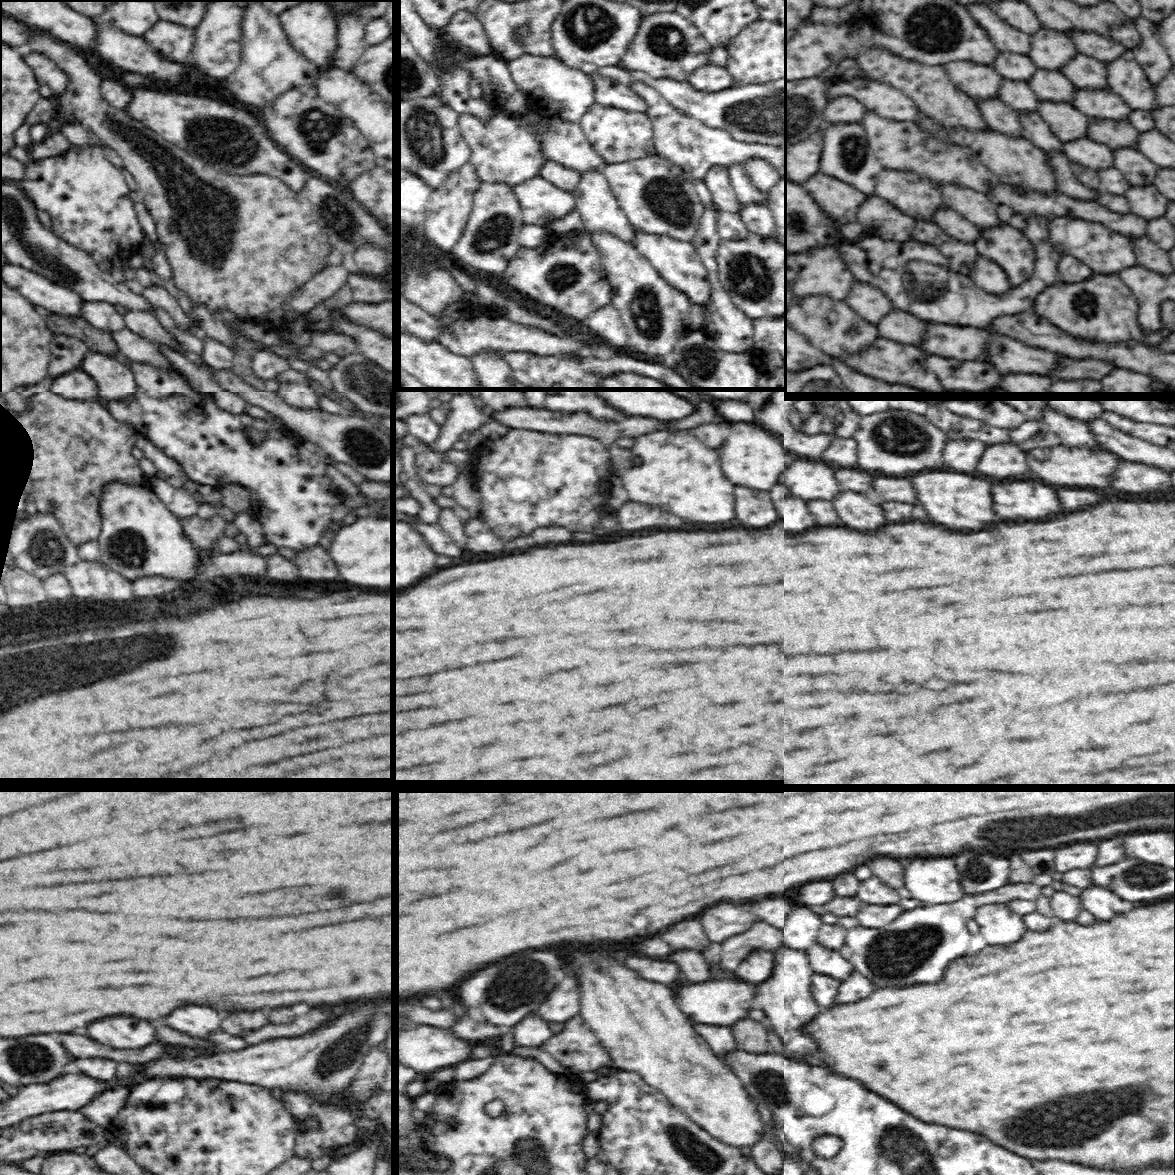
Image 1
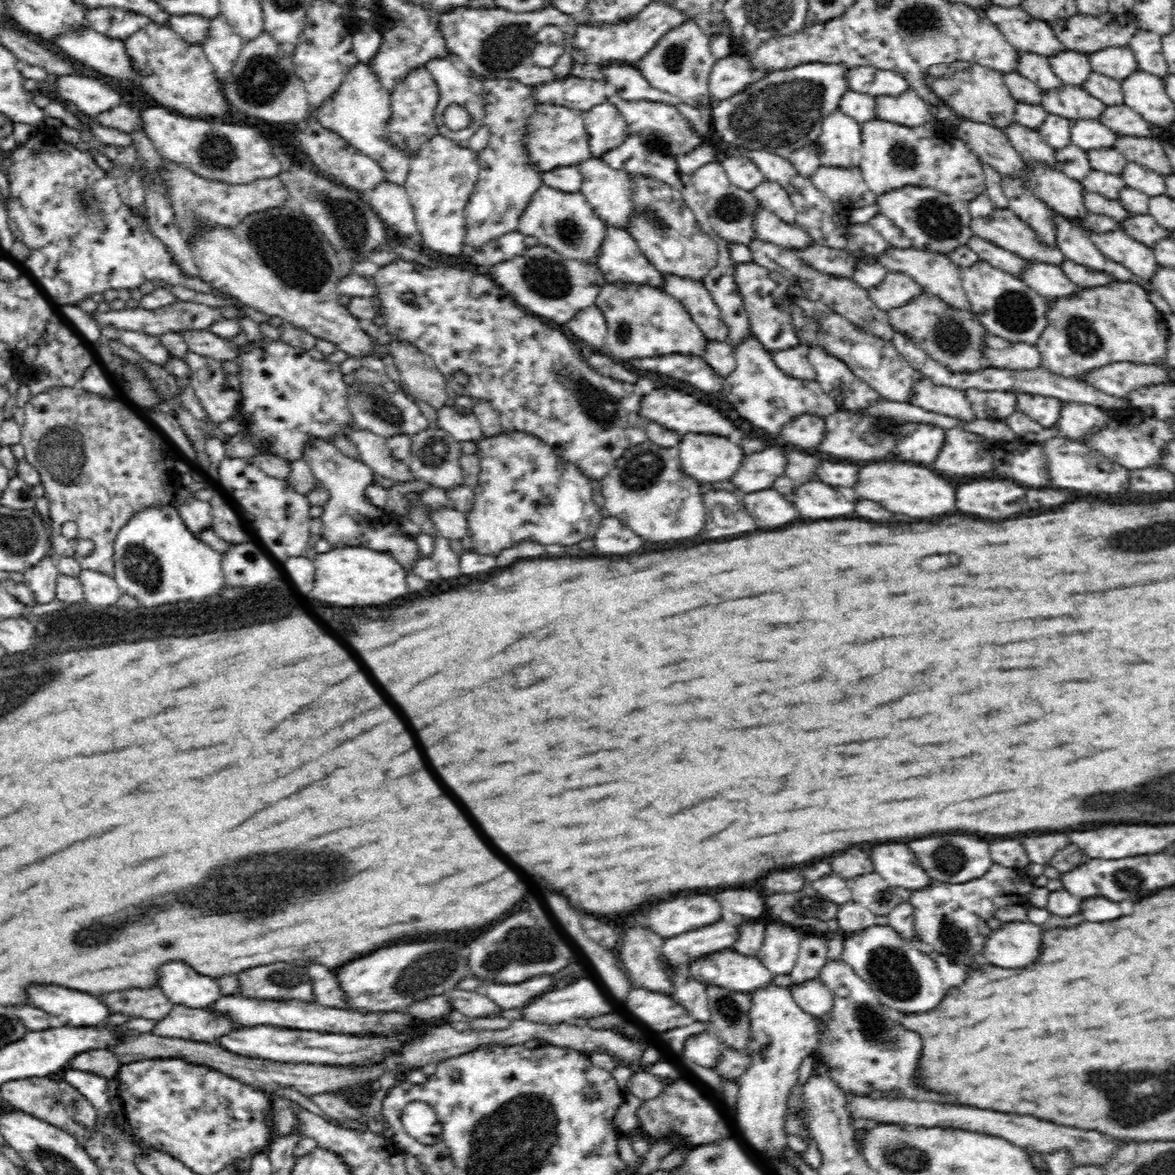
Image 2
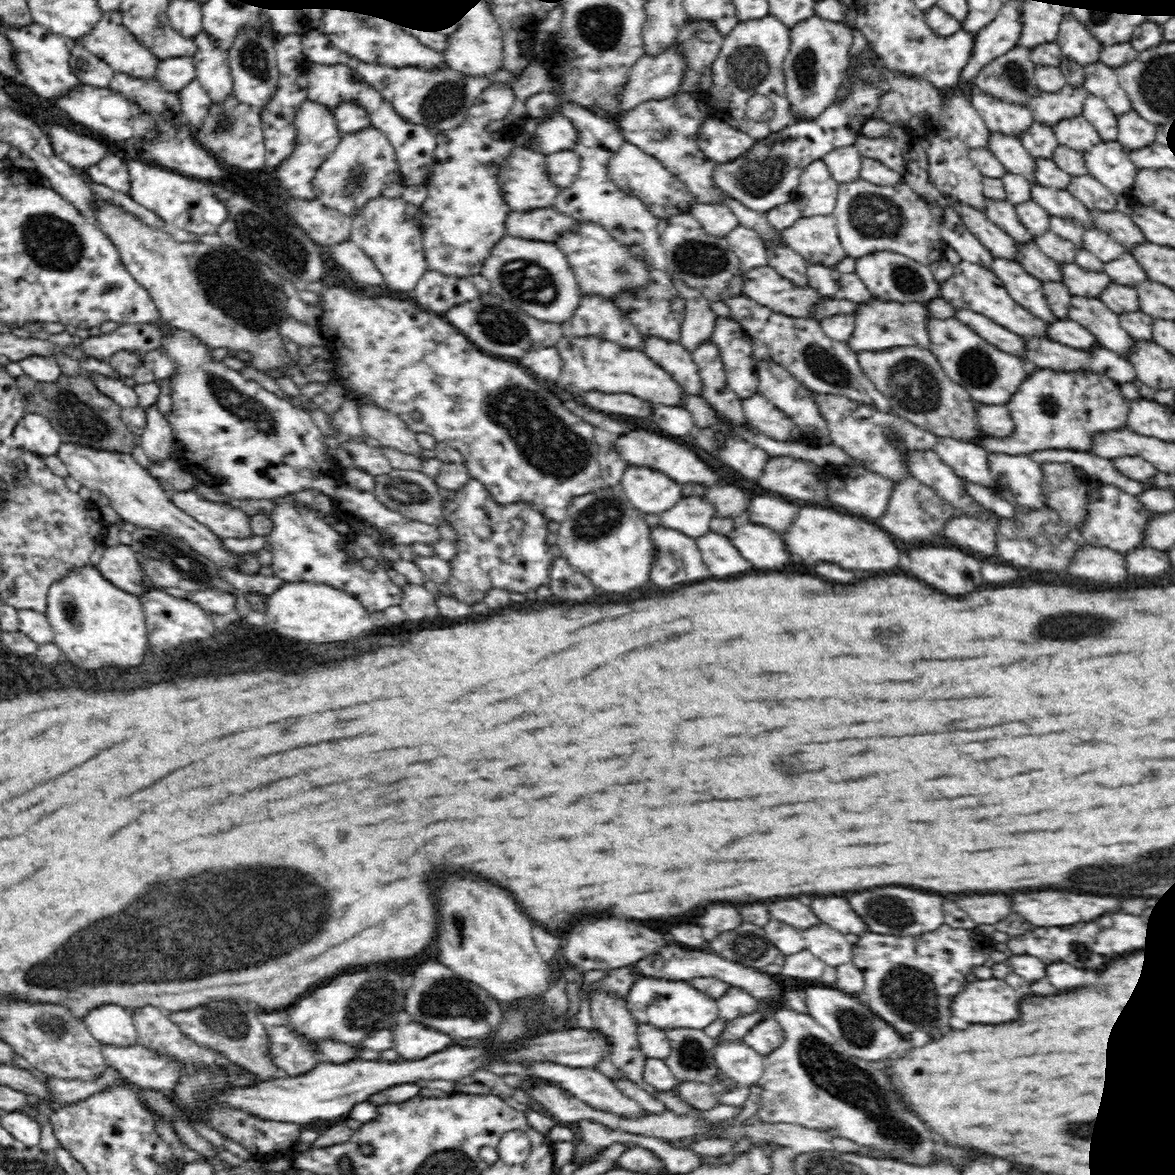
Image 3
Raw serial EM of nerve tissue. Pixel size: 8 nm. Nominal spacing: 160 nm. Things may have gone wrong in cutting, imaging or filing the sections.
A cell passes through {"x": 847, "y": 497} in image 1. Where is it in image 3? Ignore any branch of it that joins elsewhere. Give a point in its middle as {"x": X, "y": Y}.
{"x": 758, "y": 545}

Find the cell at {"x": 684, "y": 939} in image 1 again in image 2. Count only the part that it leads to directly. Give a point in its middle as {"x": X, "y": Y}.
{"x": 641, "y": 952}

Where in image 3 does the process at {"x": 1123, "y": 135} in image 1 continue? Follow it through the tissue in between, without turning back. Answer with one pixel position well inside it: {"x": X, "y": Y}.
{"x": 1119, "y": 225}

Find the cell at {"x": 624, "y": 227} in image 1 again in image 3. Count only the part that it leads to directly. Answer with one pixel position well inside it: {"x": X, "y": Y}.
{"x": 596, "y": 318}

